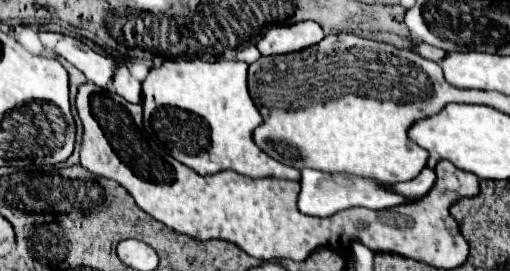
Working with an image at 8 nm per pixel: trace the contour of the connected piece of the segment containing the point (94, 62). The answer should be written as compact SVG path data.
M40 32L40 38L46 48L50 48L54 54L66 58L80 72L84 72L92 84L96 84L104 90L110 86L112 76L118 68L118 64L112 58L106 58L106 56L90 50L82 40L72 38L72 36L54 34L54 32Z

